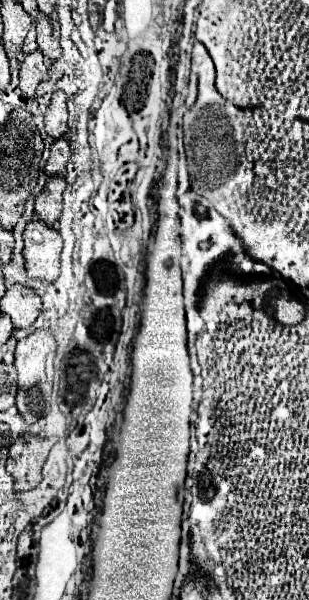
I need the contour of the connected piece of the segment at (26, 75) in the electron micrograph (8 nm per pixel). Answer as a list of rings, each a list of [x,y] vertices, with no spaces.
[[[35,51],[23,59],[21,69],[19,69],[19,87],[27,99],[35,97],[35,91],[45,75],[45,69],[47,67],[45,67],[43,55],[39,51]]]

